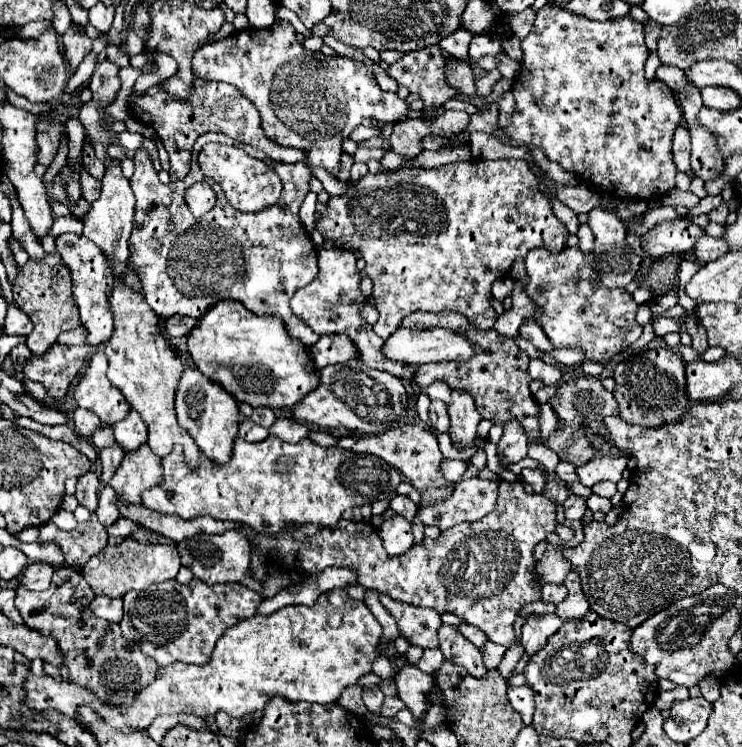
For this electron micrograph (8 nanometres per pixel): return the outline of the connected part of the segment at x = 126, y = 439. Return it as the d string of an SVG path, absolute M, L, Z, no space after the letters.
M135 411L111 427L113 427L115 443L123 449L123 453L133 453L135 449L139 449L139 445L147 443L147 427Z

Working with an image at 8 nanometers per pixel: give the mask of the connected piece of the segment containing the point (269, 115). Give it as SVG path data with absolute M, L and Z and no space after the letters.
M279 19L267 29L243 29L233 31L229 37L215 43L203 45L193 55L193 73L203 81L225 81L235 85L247 99L253 101L261 113L261 127L267 139L285 147L299 147L307 153L309 167L323 167L329 175L337 175L341 169L341 145L349 133L361 123L363 117L373 117L377 121L401 121L407 115L407 103L397 97L397 93L385 93L379 89L371 69L359 61L347 57L327 57L323 53L309 51L295 37L295 29L289 21L279 23Z

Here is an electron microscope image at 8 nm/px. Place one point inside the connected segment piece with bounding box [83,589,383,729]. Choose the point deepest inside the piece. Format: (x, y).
(302, 653)

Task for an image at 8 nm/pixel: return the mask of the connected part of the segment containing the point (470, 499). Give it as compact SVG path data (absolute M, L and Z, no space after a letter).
M501 477L491 481L491 479L465 479L461 483L455 485L451 497L447 497L447 501L437 501L435 505L421 505L417 515L421 519L423 525L435 525L441 531L457 525L457 523L465 523L465 521L477 521L481 517L485 517L487 513L493 511L495 501L497 501L497 493L499 493L499 485L501 485Z

